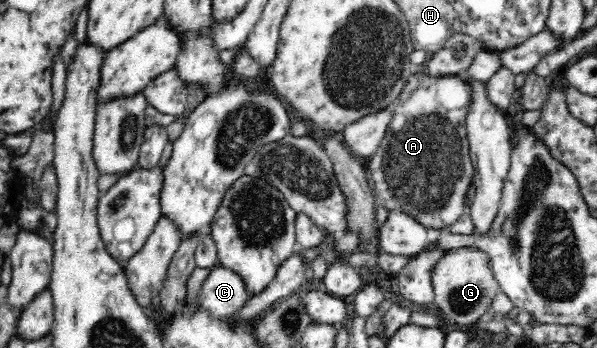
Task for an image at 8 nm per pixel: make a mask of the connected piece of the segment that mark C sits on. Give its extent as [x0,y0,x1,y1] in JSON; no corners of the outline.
[200,265,252,316]

